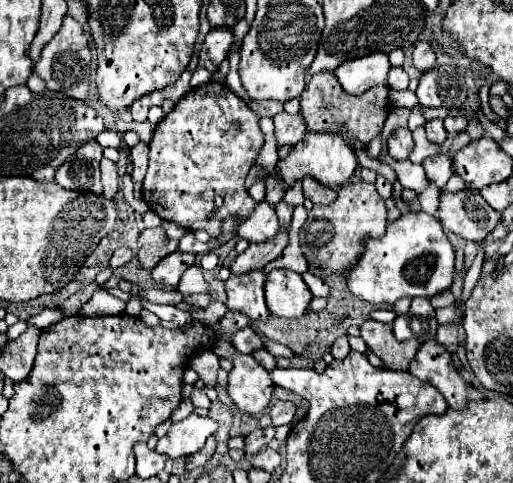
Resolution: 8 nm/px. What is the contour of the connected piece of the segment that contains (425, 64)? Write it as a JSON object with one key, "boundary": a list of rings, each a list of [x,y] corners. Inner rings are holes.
{"boundary":[[[425,40],[415,42],[415,48],[413,48],[413,56],[411,58],[413,58],[413,66],[417,70],[421,70],[421,72],[431,70],[435,66],[435,52],[433,52],[431,44],[425,42]]]}

